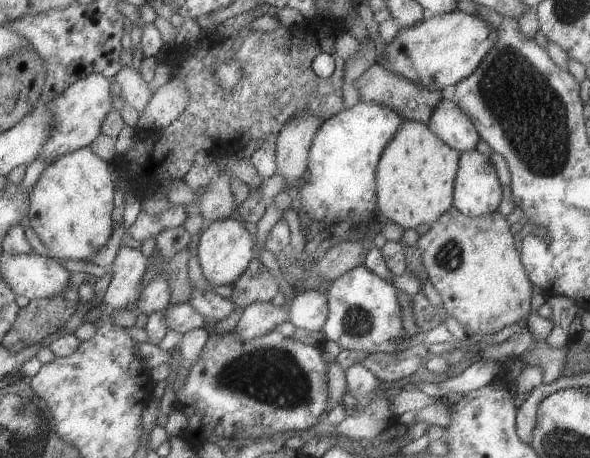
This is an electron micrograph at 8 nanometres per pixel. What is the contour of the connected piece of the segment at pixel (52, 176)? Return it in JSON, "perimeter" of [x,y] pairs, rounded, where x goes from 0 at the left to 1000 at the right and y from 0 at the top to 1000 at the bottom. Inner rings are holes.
{"perimeter":[[[153,317],[105,338],[69,373],[47,426],[47,483],[85,559],[131,570],[158,561],[190,509],[193,410],[188,356],[175,352]]]}

